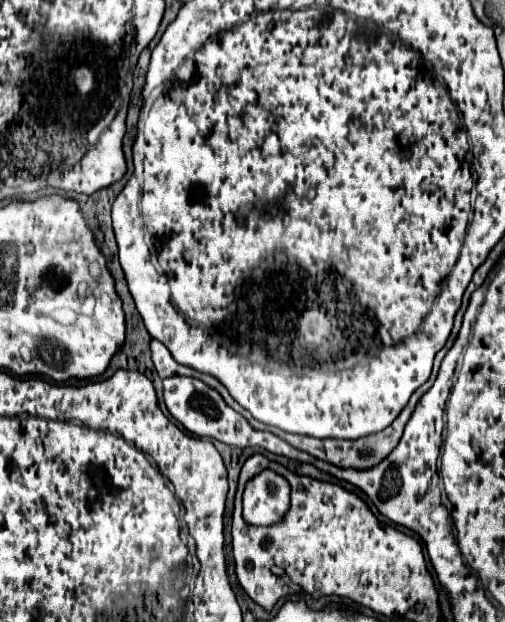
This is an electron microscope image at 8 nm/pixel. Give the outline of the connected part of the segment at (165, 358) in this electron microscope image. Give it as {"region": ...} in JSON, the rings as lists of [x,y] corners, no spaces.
{"region":[[[152,341],[152,361],[154,361],[154,367],[160,375],[160,379],[166,379],[166,377],[174,377],[174,375],[186,375],[186,377],[196,377],[200,381],[206,383],[208,375],[200,373],[200,371],[194,371],[190,367],[184,367],[176,361],[172,361],[172,355],[168,353],[168,349],[164,349],[164,345],[160,345],[160,341]]]}

